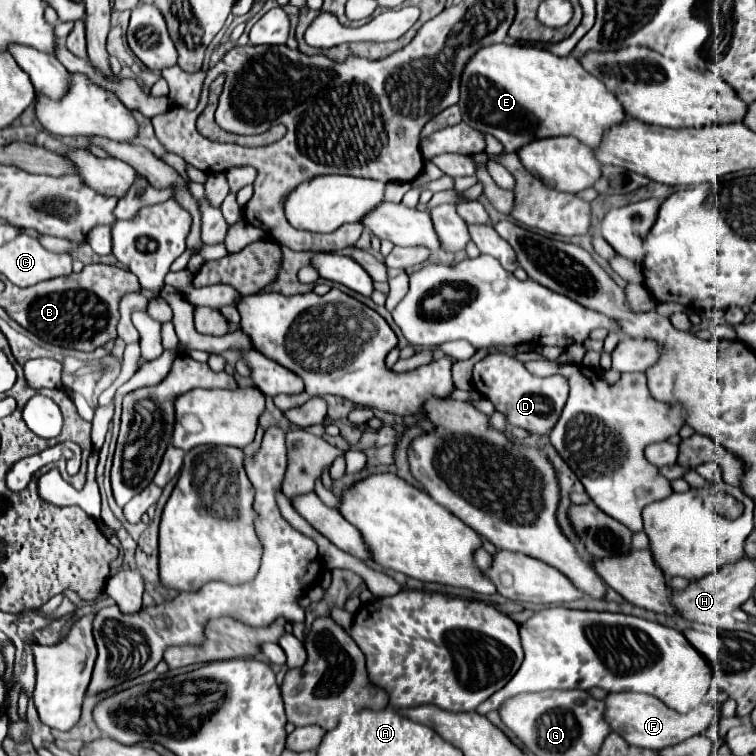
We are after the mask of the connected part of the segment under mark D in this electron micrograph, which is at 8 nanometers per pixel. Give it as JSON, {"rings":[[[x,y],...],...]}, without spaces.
{"rings":[[[488,353],[484,359],[480,359],[474,365],[472,385],[494,405],[496,411],[506,417],[508,425],[522,427],[534,435],[548,435],[552,431],[568,399],[568,381],[562,375],[536,377],[528,373],[520,361],[506,353]]]}

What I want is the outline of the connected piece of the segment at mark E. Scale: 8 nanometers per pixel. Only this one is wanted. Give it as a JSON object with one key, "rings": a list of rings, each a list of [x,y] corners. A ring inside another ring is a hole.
{"rings":[[[496,43],[476,51],[460,77],[458,107],[466,125],[494,135],[508,153],[534,139],[558,135],[572,135],[588,147],[598,147],[604,129],[624,121],[618,99],[572,55],[556,57],[532,45]]]}

